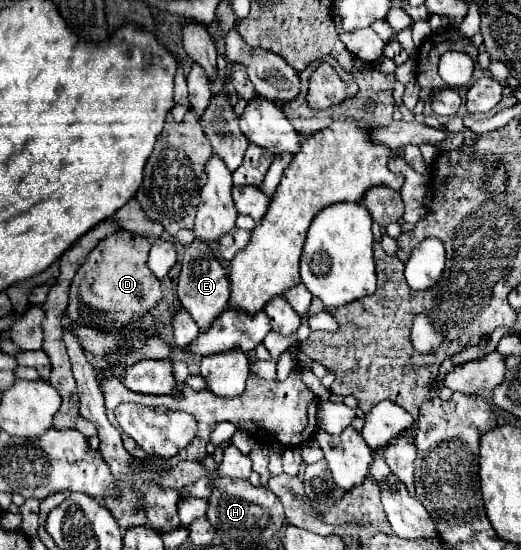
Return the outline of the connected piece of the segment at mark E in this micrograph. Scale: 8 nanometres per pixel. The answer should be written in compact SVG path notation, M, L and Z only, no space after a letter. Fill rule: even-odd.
M195 239L183 249L181 271L177 277L177 297L179 297L179 303L191 313L191 317L195 319L201 331L205 331L213 323L213 319L217 319L227 309L227 301L229 301L227 271L221 265L221 259L215 247L209 241Z

